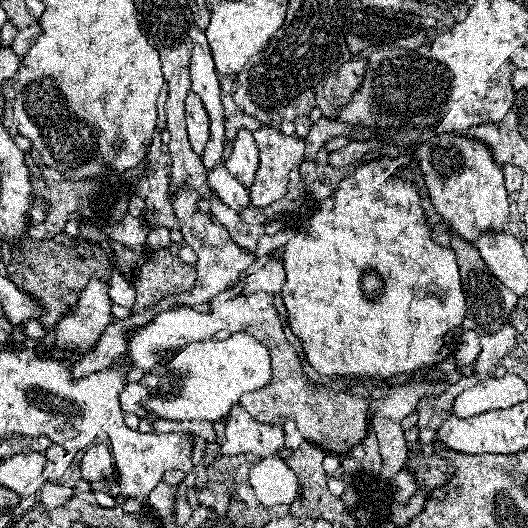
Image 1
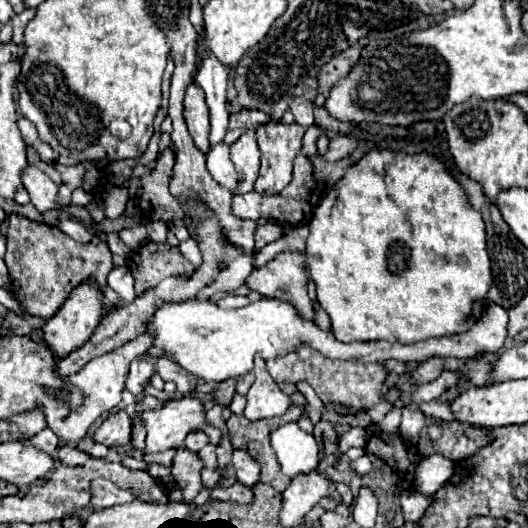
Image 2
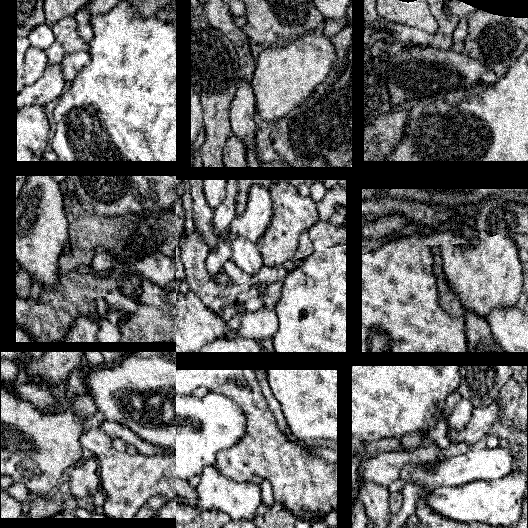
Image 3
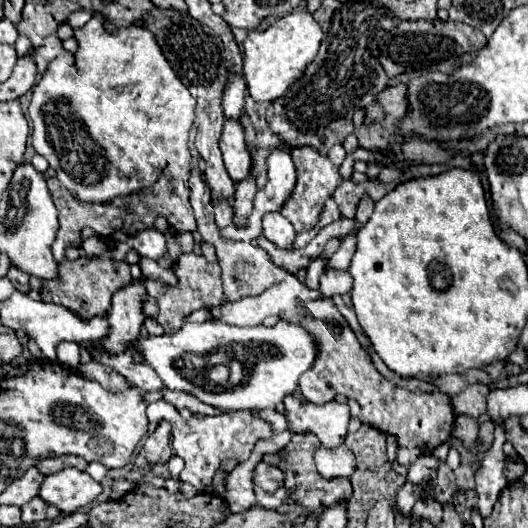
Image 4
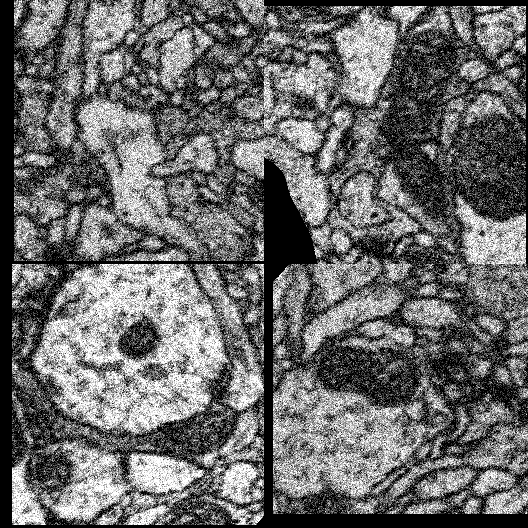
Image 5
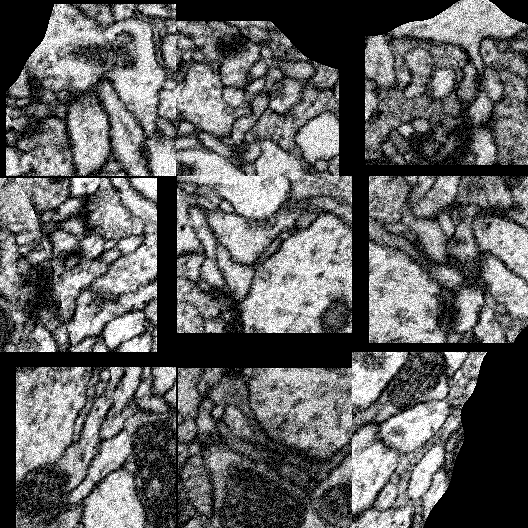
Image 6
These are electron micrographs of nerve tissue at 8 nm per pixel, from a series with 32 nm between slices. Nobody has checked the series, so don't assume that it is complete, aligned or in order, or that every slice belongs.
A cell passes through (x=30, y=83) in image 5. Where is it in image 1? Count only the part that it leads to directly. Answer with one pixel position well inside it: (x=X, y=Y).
(x=122, y=293)

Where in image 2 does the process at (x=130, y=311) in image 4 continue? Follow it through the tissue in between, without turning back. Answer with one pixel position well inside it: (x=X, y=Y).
(x=72, y=326)

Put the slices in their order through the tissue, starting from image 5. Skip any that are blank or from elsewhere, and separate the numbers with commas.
5, 2, 6, 1, 3, 4

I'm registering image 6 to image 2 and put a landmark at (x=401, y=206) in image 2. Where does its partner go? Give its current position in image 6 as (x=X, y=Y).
(x=316, y=396)

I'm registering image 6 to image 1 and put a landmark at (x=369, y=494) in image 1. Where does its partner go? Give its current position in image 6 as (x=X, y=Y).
(x=440, y=141)

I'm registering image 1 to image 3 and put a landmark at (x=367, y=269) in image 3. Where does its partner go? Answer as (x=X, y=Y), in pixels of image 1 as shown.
(x=354, y=208)

